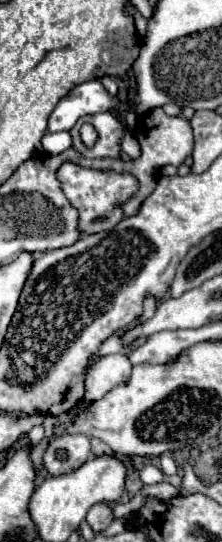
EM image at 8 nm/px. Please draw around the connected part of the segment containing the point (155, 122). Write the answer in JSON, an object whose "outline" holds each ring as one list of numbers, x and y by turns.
{"outline":[[154,108,150,110,142,122,138,124,138,128,134,130,134,136,140,144,140,156,134,158,134,160,118,160,118,158,96,158,96,162,110,162,108,166,114,168,114,170,124,170,124,172,134,172,134,176,138,178,140,182,140,190,134,198,130,198,126,204,124,204,124,214,126,216,134,216,138,212,138,208,142,206,142,202,154,192,156,188,156,174,158,174,158,168,162,168,164,164,168,162,178,162,178,166,184,162,184,158,188,154,192,154,192,146,194,146,194,140,192,140,192,128,190,128,190,122,176,116,166,116,162,108]]}

